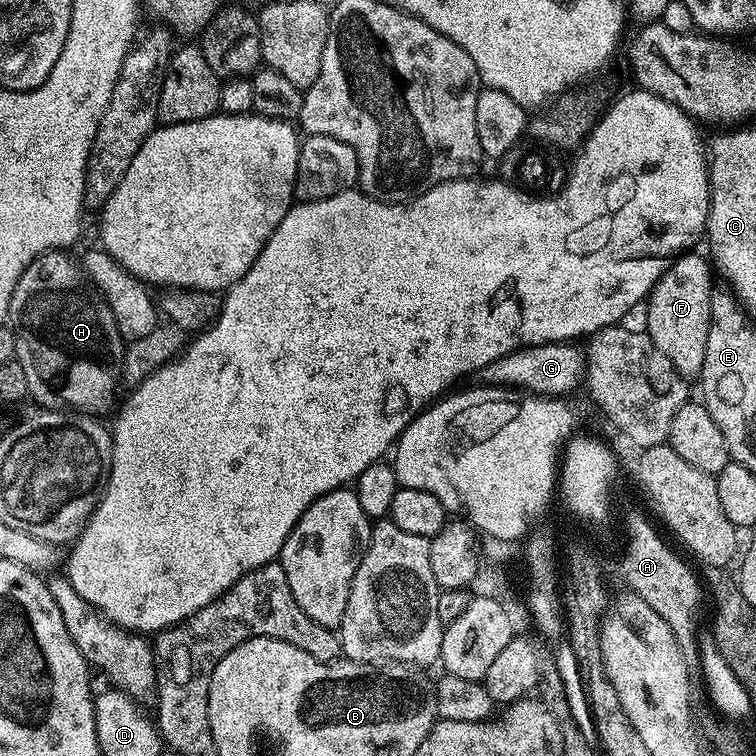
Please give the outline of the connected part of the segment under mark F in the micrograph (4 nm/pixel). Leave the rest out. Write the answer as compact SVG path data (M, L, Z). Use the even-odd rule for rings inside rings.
M696 254L675 257L646 297L648 337L685 378L699 377L702 370L702 358L706 358L706 334L710 334L710 298L714 291L709 261L692 255Z

